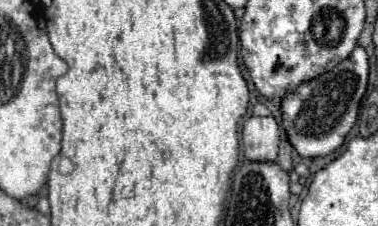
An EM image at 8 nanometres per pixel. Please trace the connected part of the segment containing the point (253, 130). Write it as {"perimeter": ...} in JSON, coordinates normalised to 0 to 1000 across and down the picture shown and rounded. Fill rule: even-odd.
{"perimeter":[[[664,513],[643,549],[643,681],[664,717],[728,717],[743,628],[743,575],[722,513]]]}

